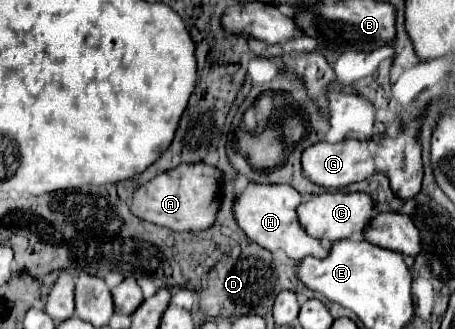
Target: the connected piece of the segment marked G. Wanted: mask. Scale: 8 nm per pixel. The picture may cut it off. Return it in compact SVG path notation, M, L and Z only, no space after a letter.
M414 119L406 123L404 127L400 127L396 137L382 133L380 139L366 139L366 141L358 141L358 139L344 139L340 143L320 141L304 151L302 169L310 177L312 183L326 187L326 189L346 187L350 183L364 181L372 173L384 173L394 193L400 199L410 199L412 195L418 195L422 177L424 177L422 145L418 141L420 125L422 125L422 119Z

